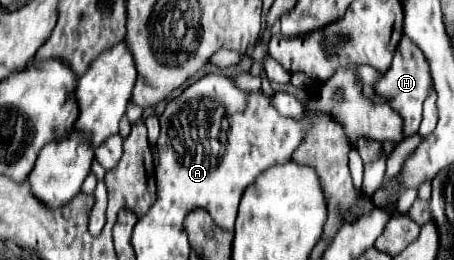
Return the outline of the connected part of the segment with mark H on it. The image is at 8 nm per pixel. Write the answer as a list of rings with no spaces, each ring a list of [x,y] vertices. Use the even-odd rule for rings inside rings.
[[[401,38],[401,42],[397,44],[397,48],[393,52],[393,62],[391,62],[389,70],[375,84],[375,88],[377,88],[379,94],[383,94],[389,100],[393,110],[397,110],[403,116],[405,136],[411,136],[419,130],[421,108],[423,108],[423,100],[427,98],[429,86],[431,86],[431,74],[429,74],[429,64],[427,64],[423,52],[409,38]]]

